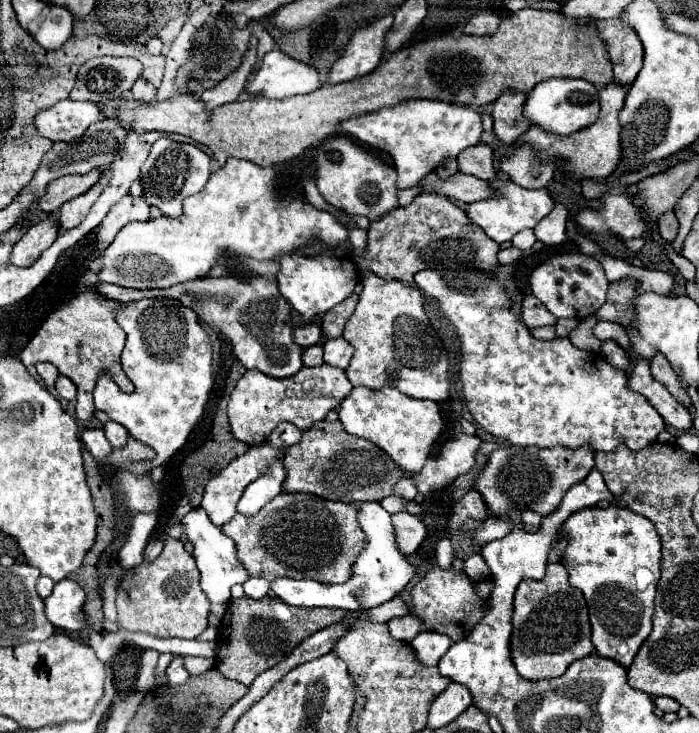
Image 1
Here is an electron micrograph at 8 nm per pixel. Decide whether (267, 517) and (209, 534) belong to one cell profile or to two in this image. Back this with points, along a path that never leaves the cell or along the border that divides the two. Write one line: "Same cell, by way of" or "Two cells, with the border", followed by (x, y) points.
Two cells, with the border (221, 527), (222, 532), (233, 540), (237, 559), (240, 560), (249, 577)

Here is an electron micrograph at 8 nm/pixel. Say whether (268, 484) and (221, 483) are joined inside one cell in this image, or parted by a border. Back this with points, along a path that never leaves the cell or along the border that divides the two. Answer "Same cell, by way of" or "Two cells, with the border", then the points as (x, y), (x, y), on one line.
Two cells, with the border (237, 511), (238, 502), (246, 486), (267, 474), (268, 470), (275, 464), (275, 461), (282, 458)

